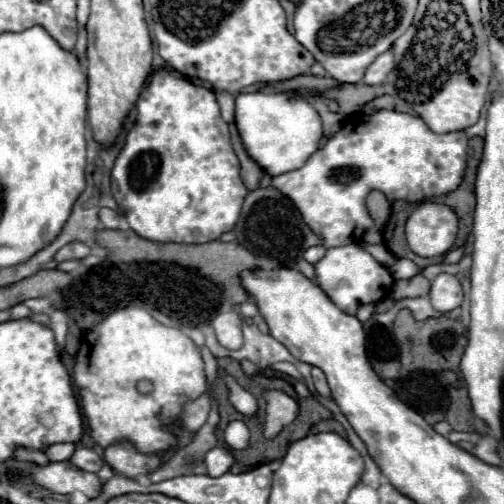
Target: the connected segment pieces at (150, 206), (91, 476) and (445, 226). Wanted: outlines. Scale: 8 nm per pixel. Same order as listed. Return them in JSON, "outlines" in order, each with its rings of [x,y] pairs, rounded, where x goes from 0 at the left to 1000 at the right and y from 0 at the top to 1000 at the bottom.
{"outlines":[[[[313,139],[282,179],[270,218],[274,238],[254,262],[250,290],[222,337],[222,385],[254,448],[290,476],[361,484],[421,480],[444,460],[456,460],[476,429],[492,377],[476,353],[476,321],[460,298],[452,246],[437,230],[429,187],[381,167],[373,155],[345,155],[329,139]]],[[[139,915],[95,917],[91,925],[63,921],[56,948],[111,980],[139,980],[147,972],[167,976],[175,988],[194,984],[198,976],[198,952],[188,938],[159,935],[151,925],[143,925]]],[[[841,397],[806,440],[806,476],[829,508],[885,504],[909,464],[909,429],[901,413]]]]}

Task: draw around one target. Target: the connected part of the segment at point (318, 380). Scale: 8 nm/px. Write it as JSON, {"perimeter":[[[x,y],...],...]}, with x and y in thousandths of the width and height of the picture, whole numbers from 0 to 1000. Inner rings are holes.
{"perimeter":[[[619,730],[619,750],[623,750],[623,766],[635,782],[643,786],[655,786],[655,774],[651,774],[651,762],[647,762],[647,746],[635,730]]]}

